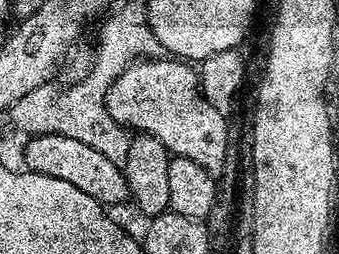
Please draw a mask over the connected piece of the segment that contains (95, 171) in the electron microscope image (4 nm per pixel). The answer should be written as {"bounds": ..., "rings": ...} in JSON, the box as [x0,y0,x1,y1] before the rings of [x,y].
{"bounds":[25,133,130,207],"rings":[[[59,133],[37,134],[33,136],[25,151],[25,165],[31,172],[63,179],[77,187],[86,195],[91,195],[104,207],[122,203],[130,197],[130,184],[126,182],[121,166],[112,163],[106,155],[89,147],[78,139],[69,139]]]}

